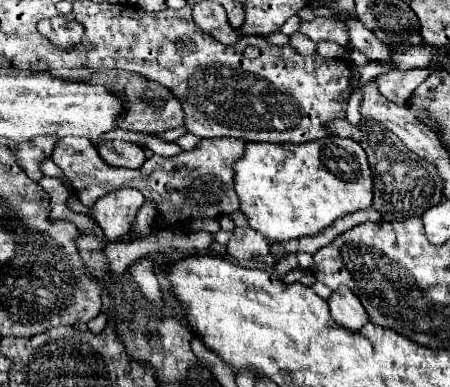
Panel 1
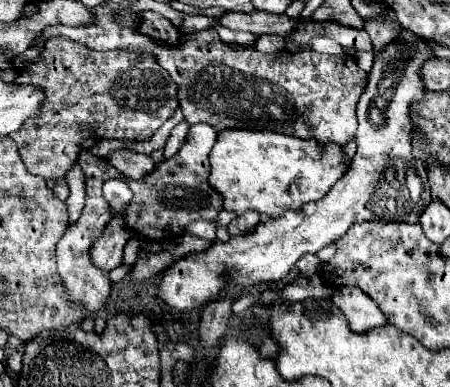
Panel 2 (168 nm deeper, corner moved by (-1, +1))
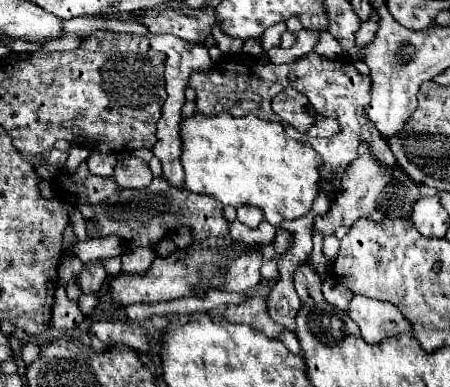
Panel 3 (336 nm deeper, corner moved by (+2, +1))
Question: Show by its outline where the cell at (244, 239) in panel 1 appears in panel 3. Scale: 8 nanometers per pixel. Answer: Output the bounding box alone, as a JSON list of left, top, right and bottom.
[238,206,264,228]

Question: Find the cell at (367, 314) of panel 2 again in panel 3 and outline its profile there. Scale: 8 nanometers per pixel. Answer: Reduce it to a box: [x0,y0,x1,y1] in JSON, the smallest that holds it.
[348,294,410,342]

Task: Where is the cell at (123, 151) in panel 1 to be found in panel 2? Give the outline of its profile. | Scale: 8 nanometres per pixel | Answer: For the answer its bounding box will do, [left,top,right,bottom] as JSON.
[109,150,155,180]

